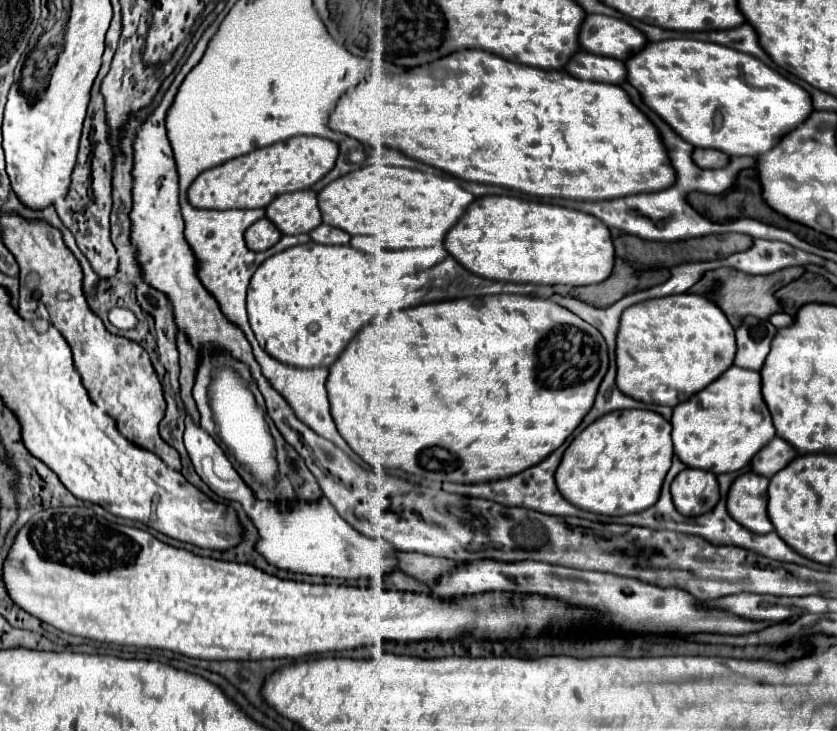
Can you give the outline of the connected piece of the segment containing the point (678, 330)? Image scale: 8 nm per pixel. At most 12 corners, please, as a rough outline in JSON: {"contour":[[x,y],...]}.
{"contour":[[704,296],[624,310],[616,384],[678,406],[734,364]]}

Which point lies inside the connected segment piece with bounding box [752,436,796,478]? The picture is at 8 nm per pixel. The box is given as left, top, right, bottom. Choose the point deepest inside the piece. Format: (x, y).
(773, 457)

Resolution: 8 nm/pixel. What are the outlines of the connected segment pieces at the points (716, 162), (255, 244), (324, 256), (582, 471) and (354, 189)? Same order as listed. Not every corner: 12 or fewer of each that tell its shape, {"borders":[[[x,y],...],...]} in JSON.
{"borders":[[[696,148],[692,158],[700,168],[724,168],[730,156],[720,150]],[[266,218],[254,222],[244,238],[262,252],[280,240],[280,230]],[[300,244],[248,288],[260,346],[296,368],[330,366],[378,314],[370,254]],[[598,418],[572,440],[556,486],[576,508],[634,514],[658,500],[670,422]],[[380,164],[318,194],[324,224],[390,250],[442,246],[476,198]]]}

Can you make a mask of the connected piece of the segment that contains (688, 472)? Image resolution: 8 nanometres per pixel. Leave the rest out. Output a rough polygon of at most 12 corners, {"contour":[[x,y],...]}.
{"contour":[[684,468],[672,500],[684,516],[706,514],[720,500],[708,470]]}

